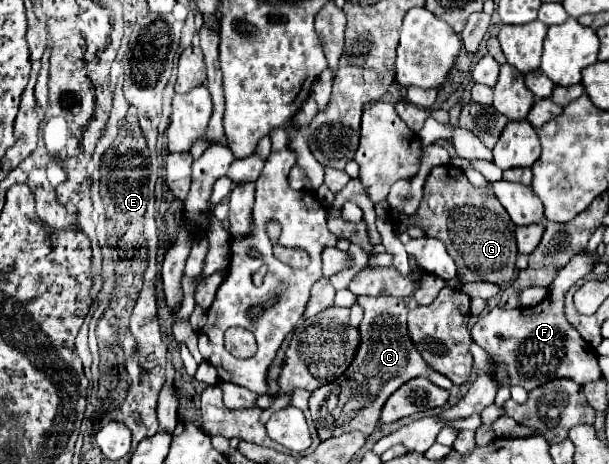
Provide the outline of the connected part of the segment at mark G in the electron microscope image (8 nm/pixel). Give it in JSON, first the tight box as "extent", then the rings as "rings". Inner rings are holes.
{"extent":[395,165,517,285],"rings":[[[453,165],[435,167],[425,181],[425,195],[419,211],[413,217],[399,215],[395,219],[405,225],[417,225],[429,237],[441,239],[447,253],[455,259],[461,283],[489,281],[505,285],[513,279],[517,259],[515,225],[499,199],[495,199],[491,187],[473,187],[461,169]]]}

